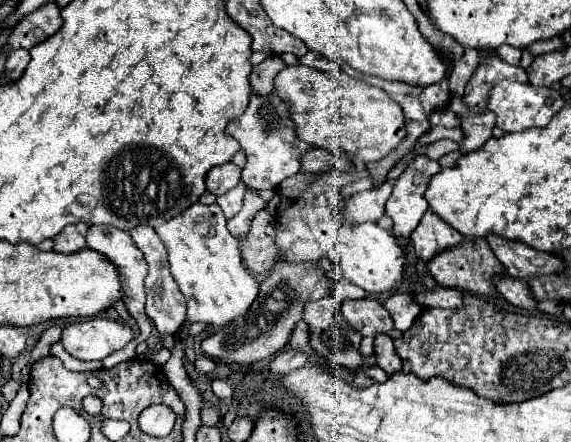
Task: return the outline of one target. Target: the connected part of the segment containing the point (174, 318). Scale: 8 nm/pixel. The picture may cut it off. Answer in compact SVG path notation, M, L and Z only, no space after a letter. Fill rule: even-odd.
M139 225L135 229L129 231L131 239L135 241L135 245L143 251L147 263L149 263L149 273L147 273L147 279L145 279L145 289L147 289L147 305L145 305L145 311L147 315L151 317L151 321L155 323L157 331L161 335L165 333L177 333L179 325L185 321L187 317L187 309L185 309L185 299L183 299L183 293L179 291L177 283L173 281L171 273L169 273L169 261L167 261L167 249L165 245L161 243L159 235L155 233L153 227L147 227L147 225Z

